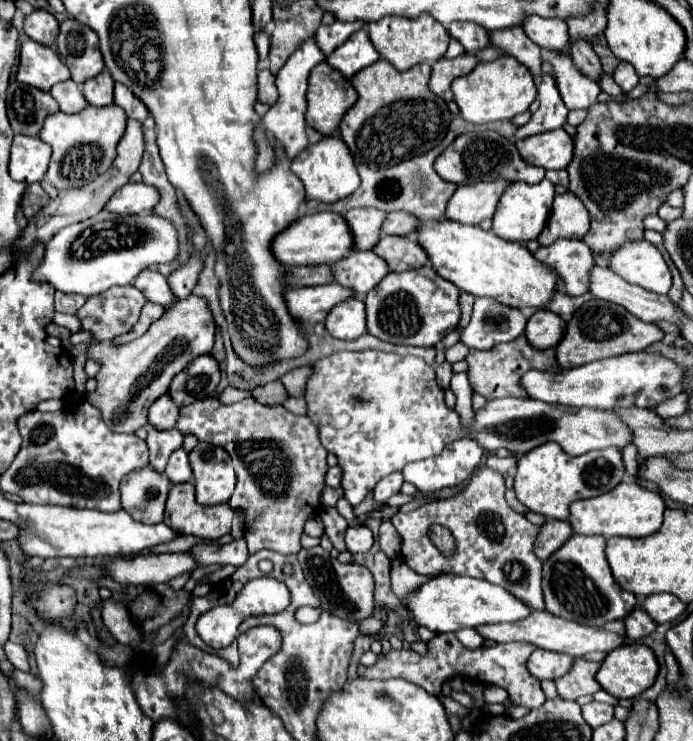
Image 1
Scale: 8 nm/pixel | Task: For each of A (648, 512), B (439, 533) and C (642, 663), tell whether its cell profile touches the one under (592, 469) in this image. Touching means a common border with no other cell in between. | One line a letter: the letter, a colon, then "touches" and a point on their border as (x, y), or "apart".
A: touches (592, 497)
B: apart
C: apart

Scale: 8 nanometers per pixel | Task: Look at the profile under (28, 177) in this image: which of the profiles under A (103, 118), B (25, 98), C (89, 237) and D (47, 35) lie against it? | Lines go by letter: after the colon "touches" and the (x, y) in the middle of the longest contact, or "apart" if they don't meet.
A: touches (50, 155)
B: touches (26, 134)
C: apart
D: apart

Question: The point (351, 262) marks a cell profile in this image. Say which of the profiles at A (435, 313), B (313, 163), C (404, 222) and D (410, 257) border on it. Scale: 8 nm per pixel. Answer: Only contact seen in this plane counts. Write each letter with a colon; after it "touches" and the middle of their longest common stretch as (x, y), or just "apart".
A: touches (377, 284)
B: apart
C: apart
D: touches (382, 258)

